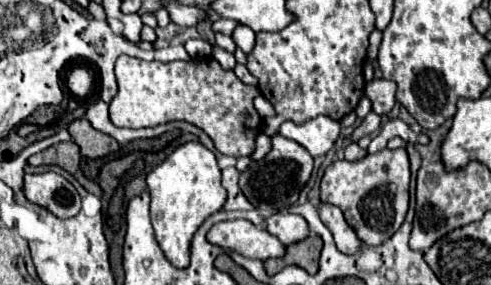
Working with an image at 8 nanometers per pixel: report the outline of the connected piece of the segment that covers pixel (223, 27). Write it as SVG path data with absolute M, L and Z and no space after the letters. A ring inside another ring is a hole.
M217 18L217 20L213 20L211 22L211 28L213 28L213 32L223 32L223 34L231 34L233 32L233 28L237 26L237 22L233 22L233 20L227 20L227 18Z

